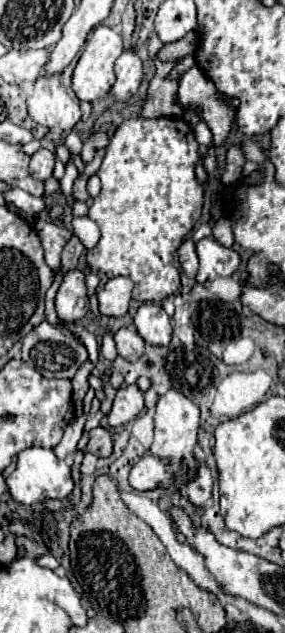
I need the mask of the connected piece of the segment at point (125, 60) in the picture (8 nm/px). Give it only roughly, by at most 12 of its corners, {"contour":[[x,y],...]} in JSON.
{"contour":[[134,49],[116,59],[112,93],[128,101],[142,81],[142,61]]}

